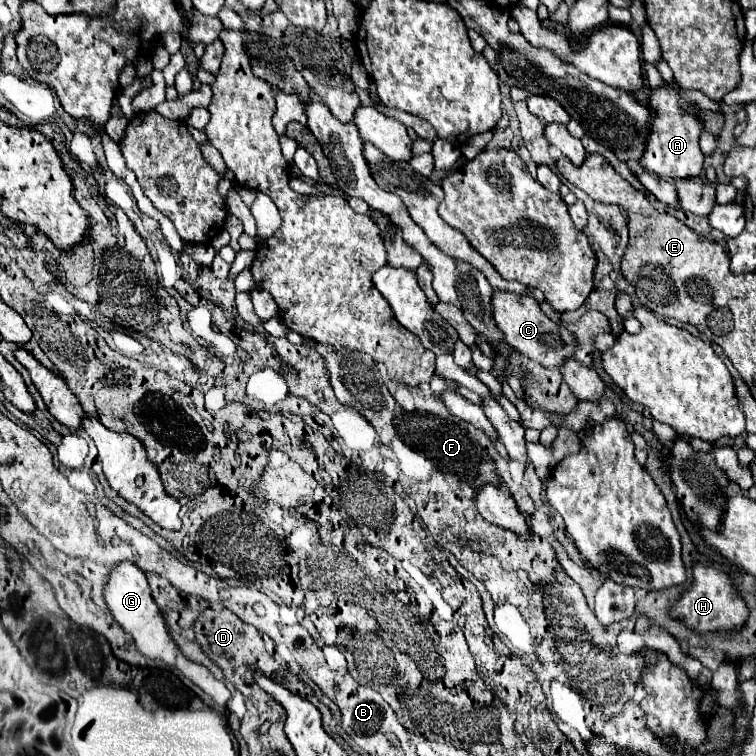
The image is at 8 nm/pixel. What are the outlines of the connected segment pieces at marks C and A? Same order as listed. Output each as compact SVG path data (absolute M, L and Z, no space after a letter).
M494 290L492 308L498 328L506 334L506 342L512 344L518 352L522 352L522 356L536 360L546 368L562 368L568 362L568 358L576 354L578 342L572 336L572 332L562 324L556 324L550 318L546 318L540 310L540 304L532 296L518 296L512 292Z
M664 88L650 92L650 104L654 110L652 132L646 144L646 152L640 158L640 166L646 172L656 174L658 178L684 180L684 178L698 176L702 170L704 154L698 146L702 124L696 118L696 106L688 100L682 100L674 90L664 90Z

